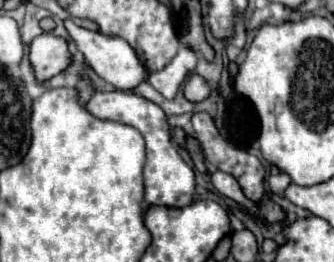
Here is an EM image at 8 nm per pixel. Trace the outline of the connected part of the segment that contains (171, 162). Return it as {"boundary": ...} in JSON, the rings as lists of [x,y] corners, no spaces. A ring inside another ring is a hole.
{"boundary":[[[112,91],[112,93],[94,93],[92,99],[86,103],[86,109],[98,119],[118,121],[118,123],[130,125],[142,133],[142,137],[146,141],[146,165],[143,169],[144,199],[148,201],[149,205],[181,207],[192,202],[194,187],[196,187],[194,169],[184,163],[178,149],[172,145],[166,113],[158,105],[154,105],[134,93]]]}

